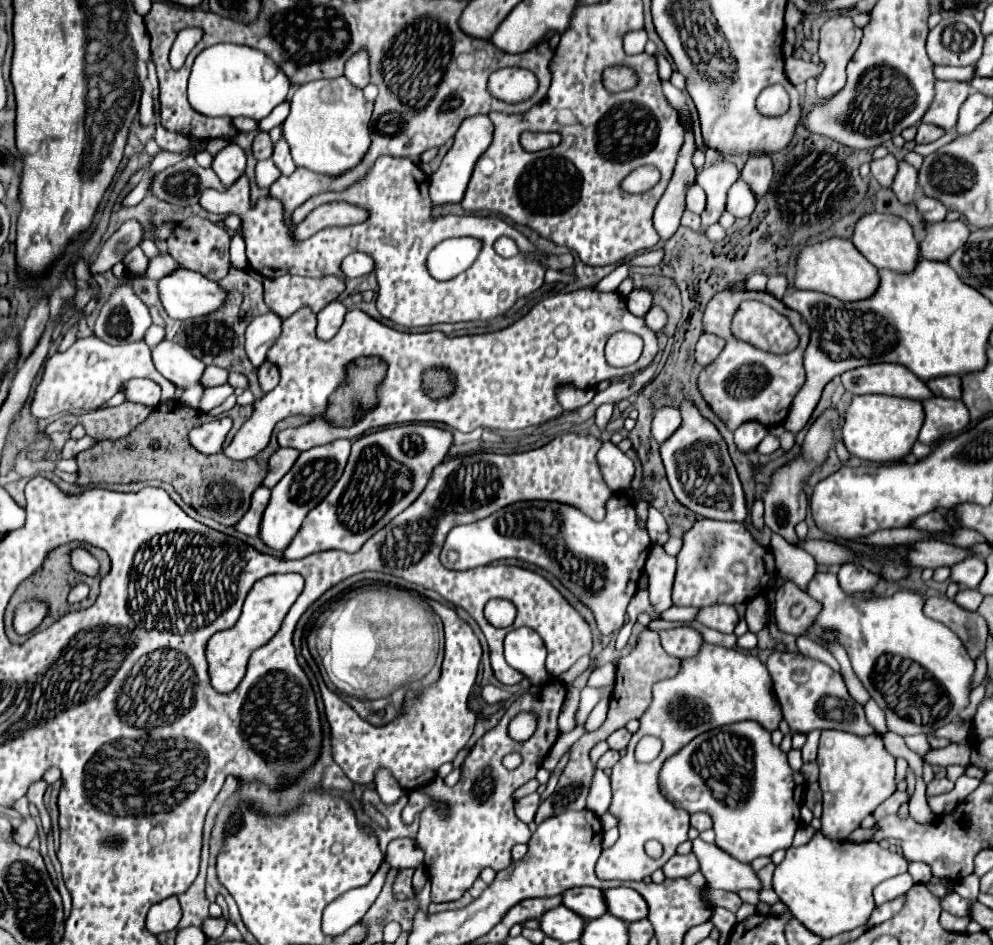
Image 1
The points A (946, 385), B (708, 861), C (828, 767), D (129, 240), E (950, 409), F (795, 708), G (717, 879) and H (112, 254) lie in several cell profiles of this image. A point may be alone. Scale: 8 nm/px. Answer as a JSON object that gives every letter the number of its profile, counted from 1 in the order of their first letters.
{"A":1,"B":2,"C":3,"D":4,"E":5,"F":6,"G":2,"H":4}

